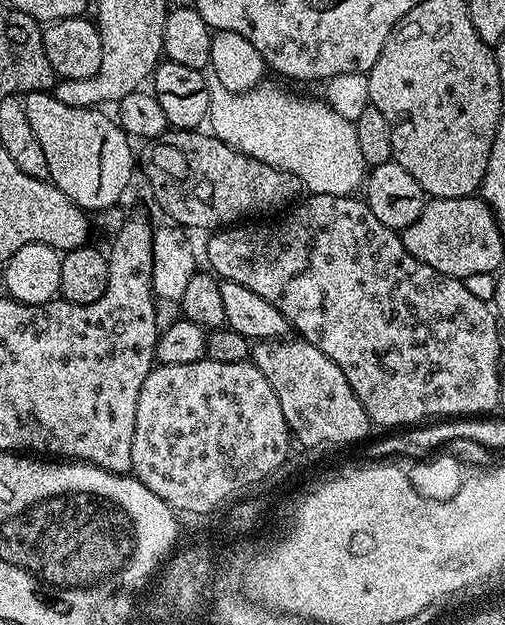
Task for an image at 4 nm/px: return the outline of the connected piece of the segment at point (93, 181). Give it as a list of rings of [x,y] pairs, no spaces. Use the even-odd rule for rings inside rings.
[[[49,92],[24,93],[23,103],[27,110],[27,122],[31,122],[31,130],[35,130],[35,138],[39,138],[39,146],[43,146],[43,154],[47,157],[51,183],[86,210],[109,208],[112,204],[119,203],[121,195],[129,188],[129,179],[133,176],[134,145],[116,119],[112,115],[104,116],[101,113],[104,111],[97,108],[63,106],[63,102],[59,102]]]

